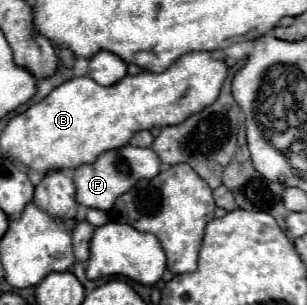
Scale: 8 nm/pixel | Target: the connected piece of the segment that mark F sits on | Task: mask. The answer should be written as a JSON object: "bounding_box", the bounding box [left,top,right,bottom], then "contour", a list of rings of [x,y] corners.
{"bounding_box":[73,146,161,210],"contour":[[[123,146],[117,150],[107,150],[103,152],[93,164],[83,164],[75,168],[73,180],[77,188],[77,202],[87,206],[87,208],[97,208],[97,210],[111,210],[115,200],[131,190],[139,180],[143,178],[155,178],[161,170],[159,156],[151,148],[139,148],[139,146]]]}

